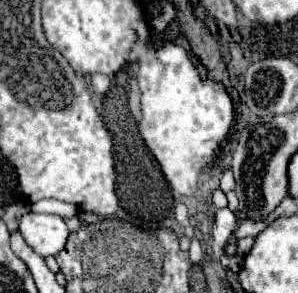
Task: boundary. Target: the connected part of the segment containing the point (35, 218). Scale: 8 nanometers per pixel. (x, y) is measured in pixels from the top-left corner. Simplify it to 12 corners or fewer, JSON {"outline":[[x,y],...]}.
{"outline":[[30,211],[20,233],[38,255],[64,249],[64,219]]}

